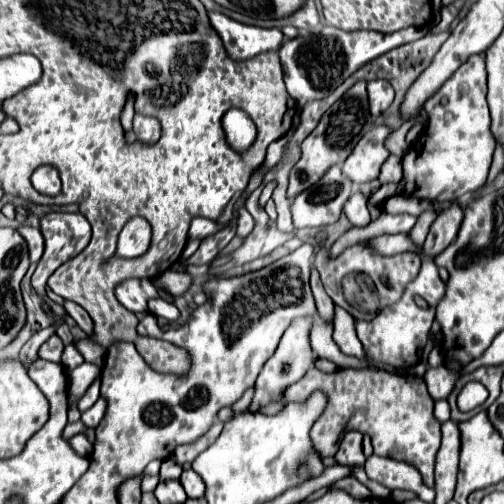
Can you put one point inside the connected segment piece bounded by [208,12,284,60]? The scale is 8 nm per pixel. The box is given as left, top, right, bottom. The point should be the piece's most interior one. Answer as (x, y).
(241, 41)

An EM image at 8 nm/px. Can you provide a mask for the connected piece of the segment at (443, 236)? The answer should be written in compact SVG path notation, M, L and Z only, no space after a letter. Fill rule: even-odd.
M454 202L448 210L438 214L434 224L430 226L428 238L426 238L424 246L422 246L422 256L434 258L444 248L448 248L452 244L452 240L456 238L460 222L462 222L462 208L460 208L458 202Z

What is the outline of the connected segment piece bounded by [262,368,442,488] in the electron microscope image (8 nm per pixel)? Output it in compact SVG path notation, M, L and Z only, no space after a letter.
M310 368L302 380L292 384L280 402L268 404L262 412L276 414L288 400L304 400L312 390L322 388L328 394L328 406L324 414L312 426L312 442L322 456L334 456L340 440L348 430L358 430L372 438L374 454L388 456L414 464L422 474L428 488L434 488L434 462L440 448L440 422L434 416L434 400L426 390L424 378L398 376L376 370L342 368L340 372L326 374L318 368Z

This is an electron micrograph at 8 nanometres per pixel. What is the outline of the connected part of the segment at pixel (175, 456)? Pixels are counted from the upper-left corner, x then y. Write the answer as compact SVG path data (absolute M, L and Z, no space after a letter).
M214 422L212 424L212 428L202 436L202 438L198 438L196 442L192 442L192 444L184 444L184 446L178 446L174 452L172 452L172 460L176 462L176 464L184 464L184 462L192 462L202 450L206 450L214 440L216 440L216 436L220 434L220 430L222 430L222 426L224 426L224 422Z

